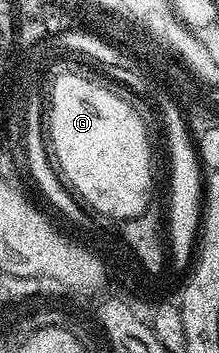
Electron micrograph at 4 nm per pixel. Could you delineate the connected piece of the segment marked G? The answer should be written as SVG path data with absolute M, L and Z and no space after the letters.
M65 73L56 78L53 86L49 90L51 96L51 132L49 128L49 138L51 134L51 148L55 151L54 163L61 173L62 179L73 189L74 195L88 209L100 212L103 216L112 216L116 222L131 220L134 216L140 216L146 212L151 200L151 140L147 137L147 128L143 125L144 117L127 100L123 100L117 94L110 92L102 83L89 76L79 76L77 73Z

